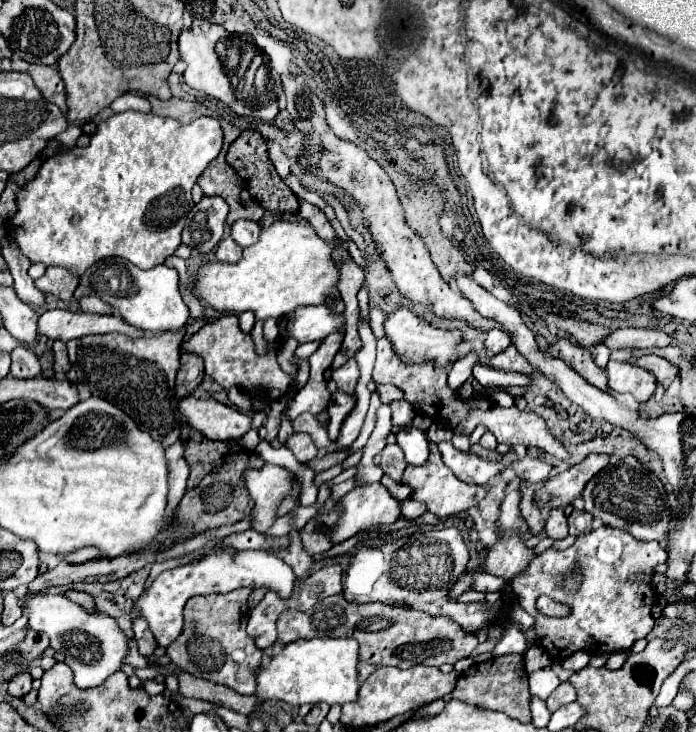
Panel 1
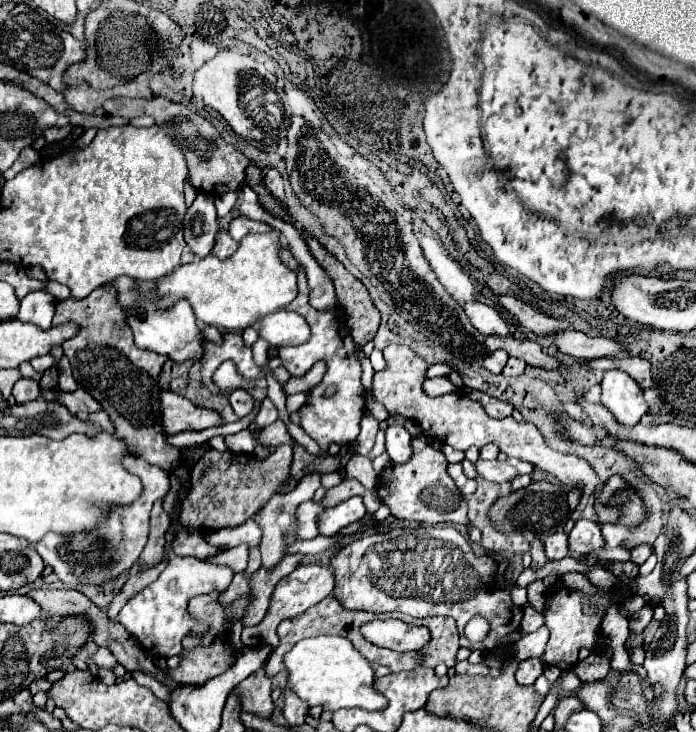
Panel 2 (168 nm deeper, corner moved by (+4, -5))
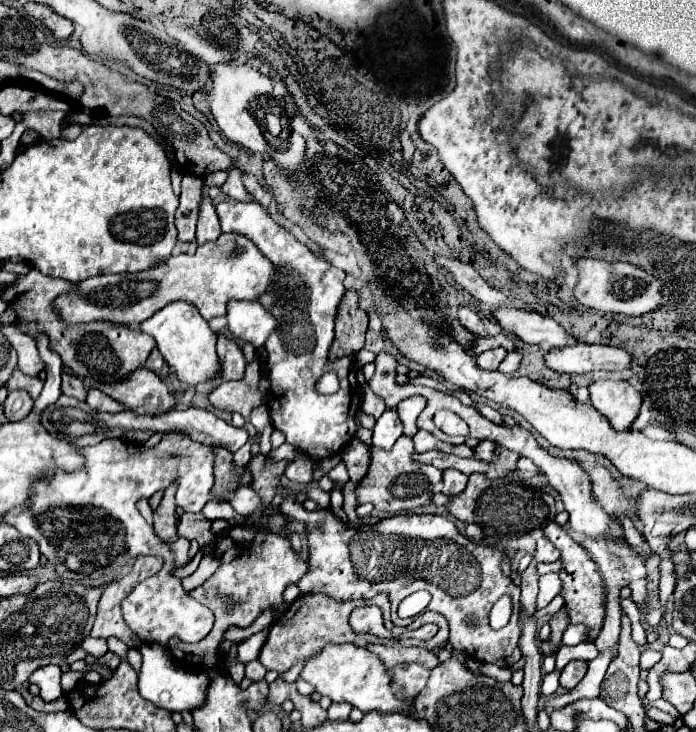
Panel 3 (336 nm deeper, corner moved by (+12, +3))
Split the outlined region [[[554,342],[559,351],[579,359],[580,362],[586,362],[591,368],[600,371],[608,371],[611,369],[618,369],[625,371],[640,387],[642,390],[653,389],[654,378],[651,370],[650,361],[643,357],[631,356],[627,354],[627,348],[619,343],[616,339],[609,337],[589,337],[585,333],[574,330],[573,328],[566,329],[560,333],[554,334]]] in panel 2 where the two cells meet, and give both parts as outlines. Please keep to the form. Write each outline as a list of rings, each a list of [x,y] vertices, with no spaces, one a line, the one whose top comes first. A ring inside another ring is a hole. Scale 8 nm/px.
[[[573,328],[556,333],[553,338],[560,352],[575,357],[580,362],[589,363],[595,359],[619,356],[627,352],[627,348],[616,339],[589,337]]]
[[[621,354],[614,357],[604,357],[589,361],[589,366],[595,370],[608,371],[618,369],[625,371],[642,390],[653,389],[654,378],[651,370],[650,361],[643,357],[631,356],[630,354]]]

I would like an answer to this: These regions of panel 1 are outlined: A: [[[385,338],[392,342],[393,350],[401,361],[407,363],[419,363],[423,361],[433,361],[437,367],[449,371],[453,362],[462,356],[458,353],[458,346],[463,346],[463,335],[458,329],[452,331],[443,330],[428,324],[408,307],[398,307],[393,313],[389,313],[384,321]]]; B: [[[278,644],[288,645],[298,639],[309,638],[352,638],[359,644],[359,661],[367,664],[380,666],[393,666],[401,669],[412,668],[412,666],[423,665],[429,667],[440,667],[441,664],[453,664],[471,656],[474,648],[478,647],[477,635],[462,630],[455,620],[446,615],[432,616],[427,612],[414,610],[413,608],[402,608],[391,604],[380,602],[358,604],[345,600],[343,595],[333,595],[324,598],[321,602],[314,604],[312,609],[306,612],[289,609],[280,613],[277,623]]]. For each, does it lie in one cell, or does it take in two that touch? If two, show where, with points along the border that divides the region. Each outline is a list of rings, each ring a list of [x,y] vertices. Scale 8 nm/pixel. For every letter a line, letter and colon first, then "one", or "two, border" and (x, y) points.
A: one
B: one

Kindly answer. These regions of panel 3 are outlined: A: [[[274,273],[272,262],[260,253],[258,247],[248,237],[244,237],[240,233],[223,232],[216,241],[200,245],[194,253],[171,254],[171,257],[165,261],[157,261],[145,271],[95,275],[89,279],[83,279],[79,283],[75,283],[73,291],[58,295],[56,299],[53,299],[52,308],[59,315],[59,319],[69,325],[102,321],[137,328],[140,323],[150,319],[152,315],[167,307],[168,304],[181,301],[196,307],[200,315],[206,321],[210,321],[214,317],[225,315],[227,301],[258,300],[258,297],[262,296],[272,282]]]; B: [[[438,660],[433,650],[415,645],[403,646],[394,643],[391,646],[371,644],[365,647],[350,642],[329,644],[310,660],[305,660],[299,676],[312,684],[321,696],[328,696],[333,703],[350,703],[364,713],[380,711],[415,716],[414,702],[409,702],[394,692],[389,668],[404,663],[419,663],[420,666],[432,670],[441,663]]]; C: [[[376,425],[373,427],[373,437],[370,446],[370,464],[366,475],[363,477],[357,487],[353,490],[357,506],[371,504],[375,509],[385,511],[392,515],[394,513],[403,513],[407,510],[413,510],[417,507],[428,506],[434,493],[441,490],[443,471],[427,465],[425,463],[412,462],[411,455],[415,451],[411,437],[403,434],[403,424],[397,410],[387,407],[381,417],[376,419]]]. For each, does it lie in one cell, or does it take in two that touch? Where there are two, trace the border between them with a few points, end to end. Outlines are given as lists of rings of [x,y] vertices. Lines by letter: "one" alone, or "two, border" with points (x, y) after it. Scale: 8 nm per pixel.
A: one
B: two, border (366, 648), (371, 650), (388, 668)
C: two, border (403, 434), (387, 450), (373, 444), (371, 445)

